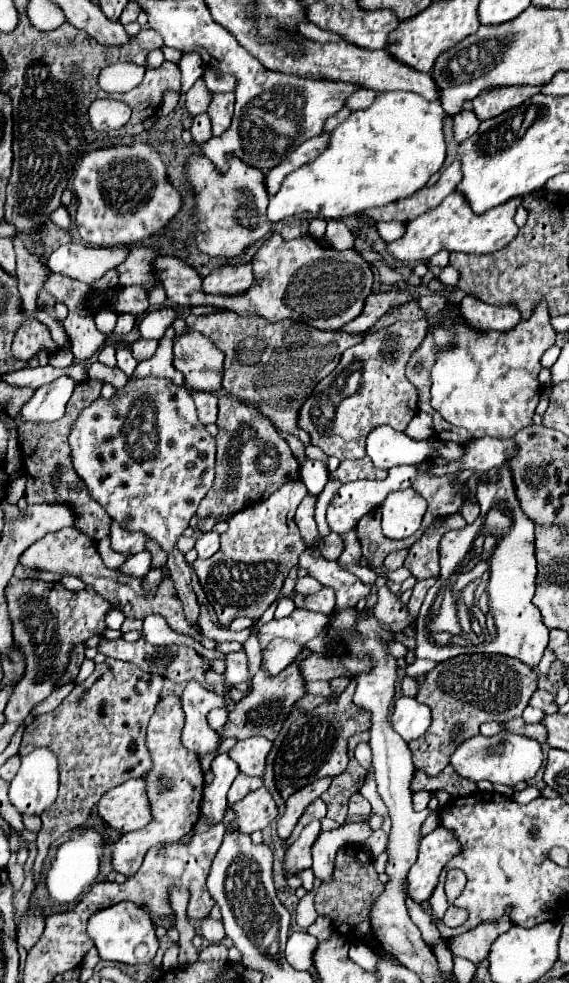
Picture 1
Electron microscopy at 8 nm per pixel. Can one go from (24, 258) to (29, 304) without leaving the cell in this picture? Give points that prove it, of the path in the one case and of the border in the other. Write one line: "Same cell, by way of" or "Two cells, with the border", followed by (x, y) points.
Same cell, by way of (26, 272), (33, 286)

